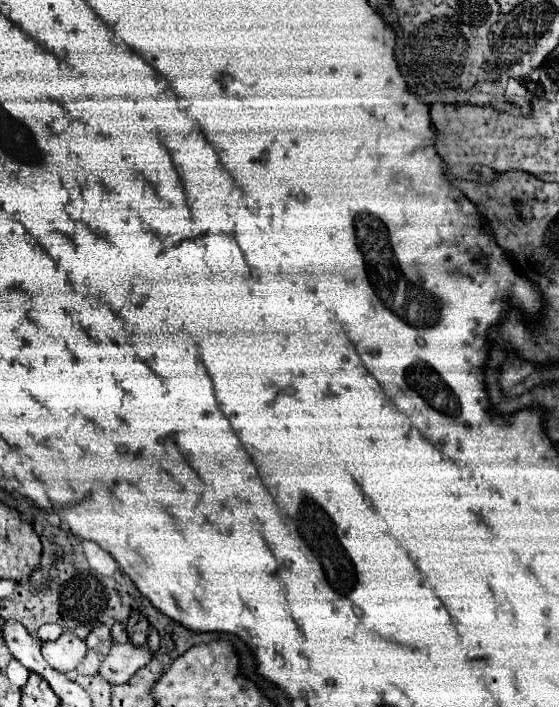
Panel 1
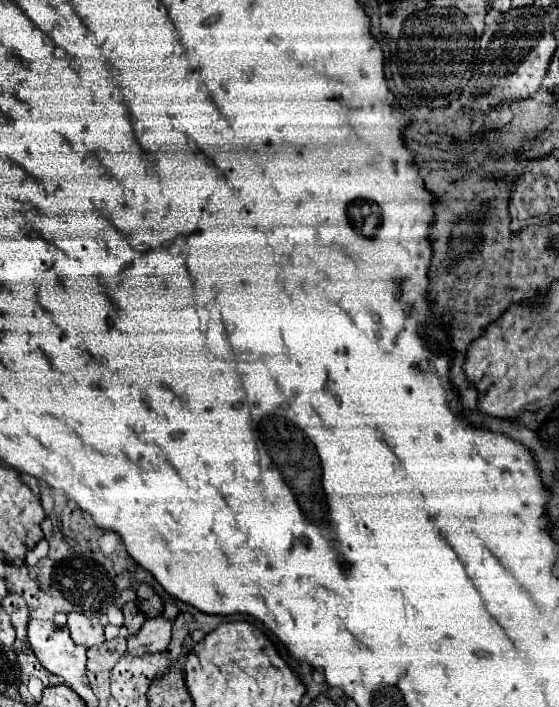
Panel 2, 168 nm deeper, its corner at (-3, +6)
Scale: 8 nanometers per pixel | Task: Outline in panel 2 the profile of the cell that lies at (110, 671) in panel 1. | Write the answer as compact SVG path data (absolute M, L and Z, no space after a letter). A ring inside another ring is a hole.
M160 614L158 618L148 618L142 630L128 638L128 652L132 656L142 656L148 652L162 652L170 644L172 620Z

